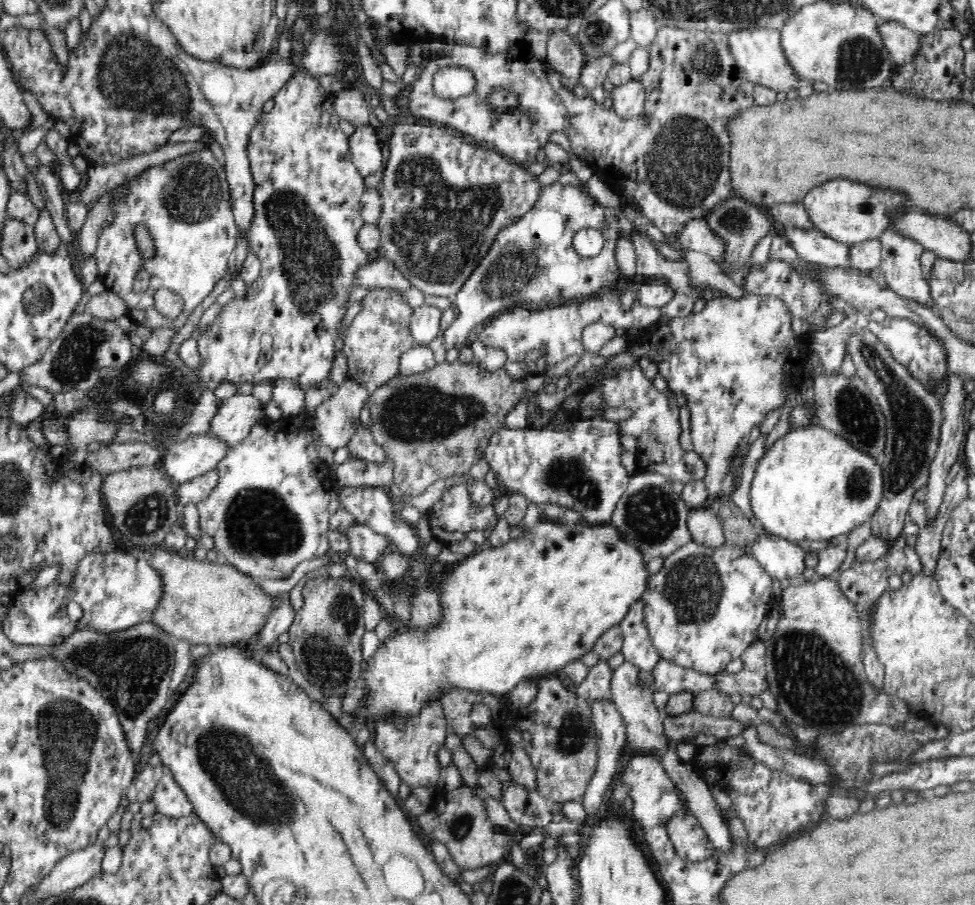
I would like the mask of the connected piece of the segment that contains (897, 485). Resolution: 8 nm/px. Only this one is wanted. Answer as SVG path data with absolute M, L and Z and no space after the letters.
M868 328L850 338L846 350L852 358L856 375L866 381L870 392L876 397L887 428L881 459L884 492L876 512L870 518L872 532L882 537L897 537L903 529L914 493L928 482L928 469L937 453L943 423L942 404L928 394L924 383L896 361L892 351Z

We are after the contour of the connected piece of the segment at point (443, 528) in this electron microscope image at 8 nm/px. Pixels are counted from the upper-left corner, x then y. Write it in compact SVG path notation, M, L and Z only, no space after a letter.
M468 483L445 487L440 500L428 510L431 536L443 545L466 540L466 534L472 530L490 530L496 524L497 518L493 505L480 506L472 500Z

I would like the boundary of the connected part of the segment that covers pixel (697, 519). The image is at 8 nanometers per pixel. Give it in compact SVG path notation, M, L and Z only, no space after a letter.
M694 508L689 511L686 521L691 540L711 547L725 542L721 520L708 508Z

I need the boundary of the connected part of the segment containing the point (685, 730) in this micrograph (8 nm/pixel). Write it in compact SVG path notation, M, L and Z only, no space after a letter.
M662 712L662 733L670 741L693 741L699 734L711 735L718 740L742 734L746 723L730 718L713 718L698 713L684 712L670 716Z

